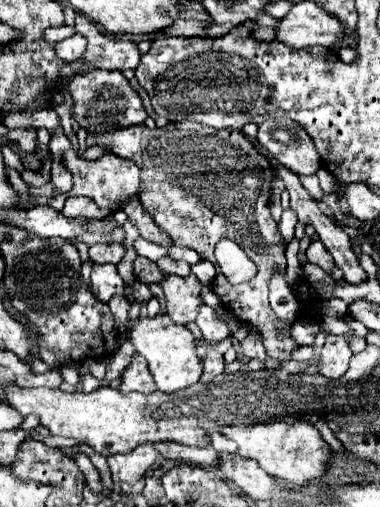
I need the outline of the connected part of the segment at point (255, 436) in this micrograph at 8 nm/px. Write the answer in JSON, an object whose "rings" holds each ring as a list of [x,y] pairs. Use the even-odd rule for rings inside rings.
{"rings":[[[303,418],[295,420],[275,420],[267,424],[249,424],[249,426],[221,426],[219,432],[233,440],[239,450],[237,454],[243,458],[253,458],[259,466],[281,480],[303,486],[311,478],[319,478],[325,474],[329,460],[329,446],[323,442],[321,434]]]}

